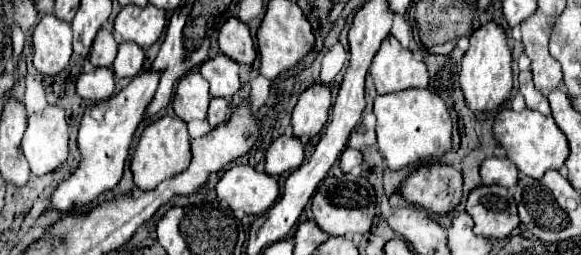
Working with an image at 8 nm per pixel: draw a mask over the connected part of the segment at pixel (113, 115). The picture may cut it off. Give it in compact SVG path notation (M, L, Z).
M148 68L138 76L134 76L126 88L112 94L112 98L96 102L86 110L78 132L78 146L82 154L80 168L56 188L48 208L56 208L60 212L72 212L76 208L88 206L90 202L94 202L96 196L114 188L120 182L132 136L138 124L146 116L146 108L154 98L158 82L160 82L160 72Z

